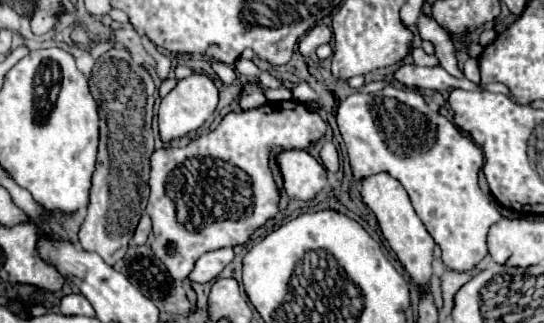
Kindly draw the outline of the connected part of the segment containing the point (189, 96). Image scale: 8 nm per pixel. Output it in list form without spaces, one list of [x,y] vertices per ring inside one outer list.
[[[194,73],[186,79],[180,79],[178,85],[162,99],[160,109],[158,109],[158,127],[160,127],[160,139],[162,141],[172,141],[178,137],[184,137],[186,133],[198,129],[204,125],[204,121],[214,113],[218,105],[218,89],[212,83],[210,77],[202,73]]]

